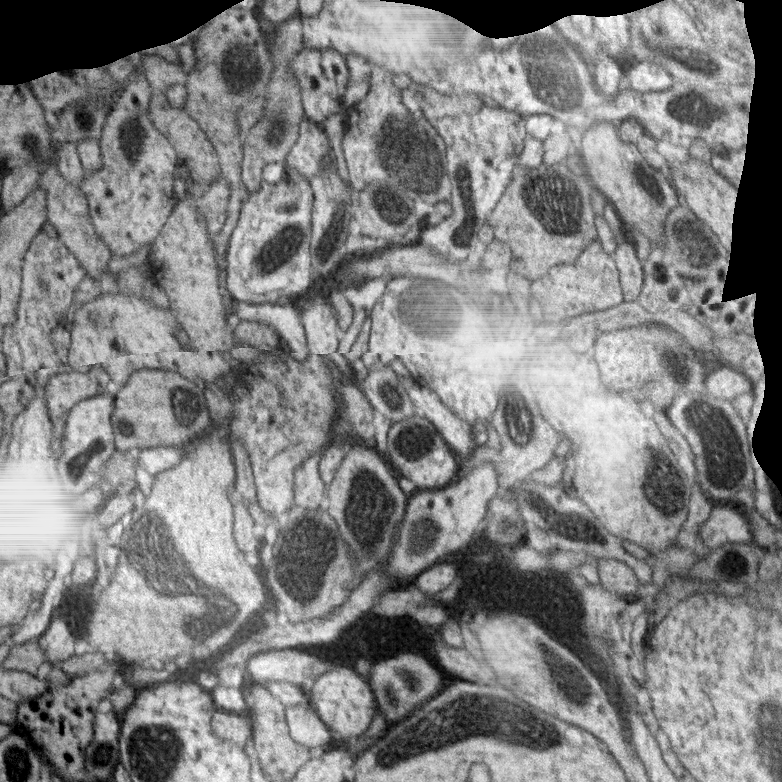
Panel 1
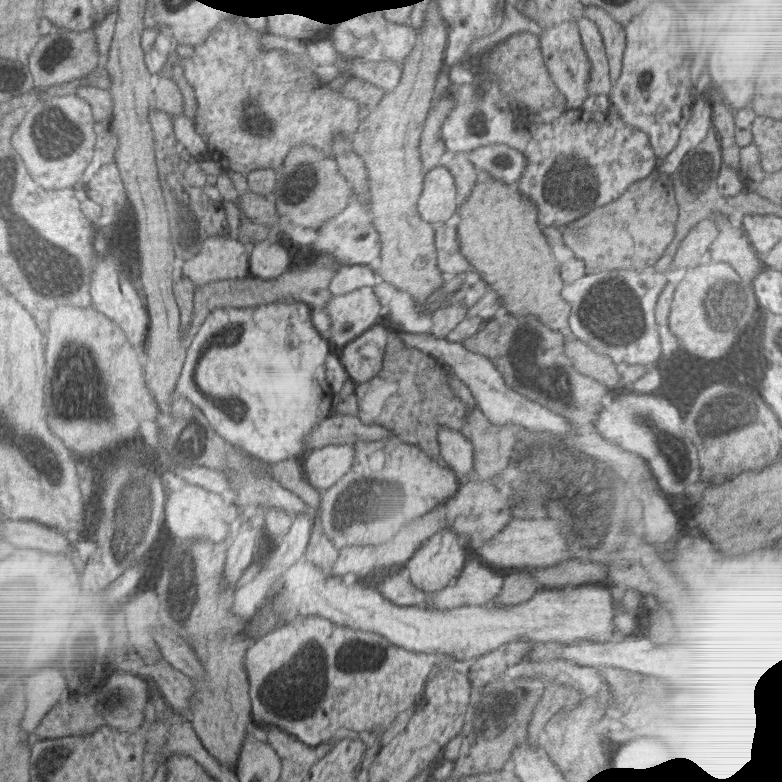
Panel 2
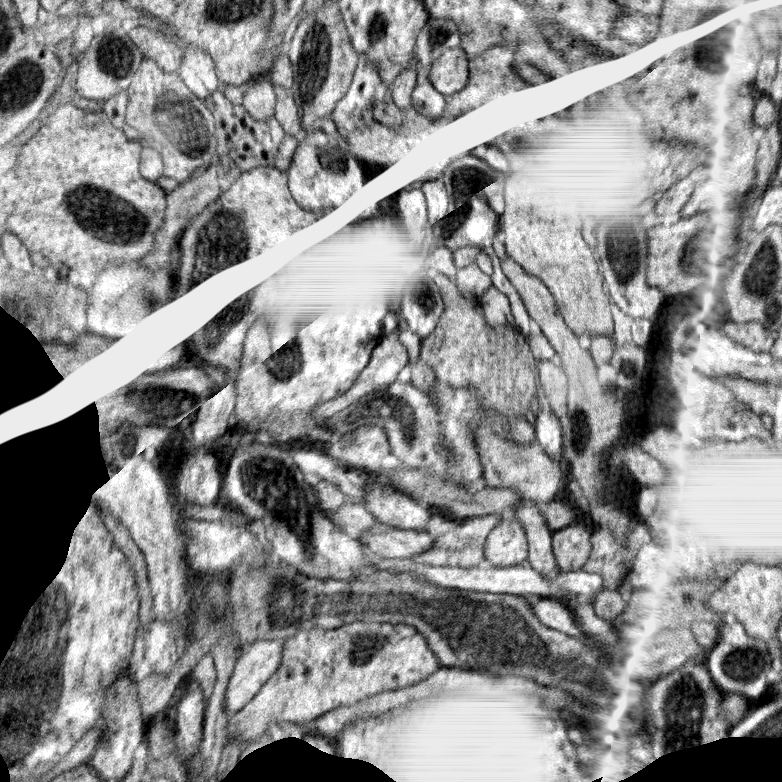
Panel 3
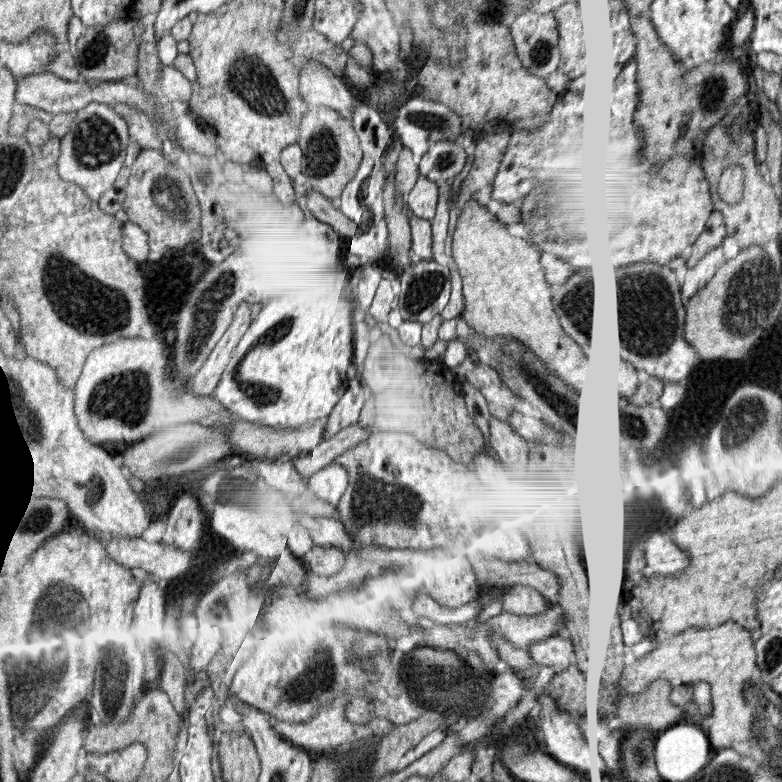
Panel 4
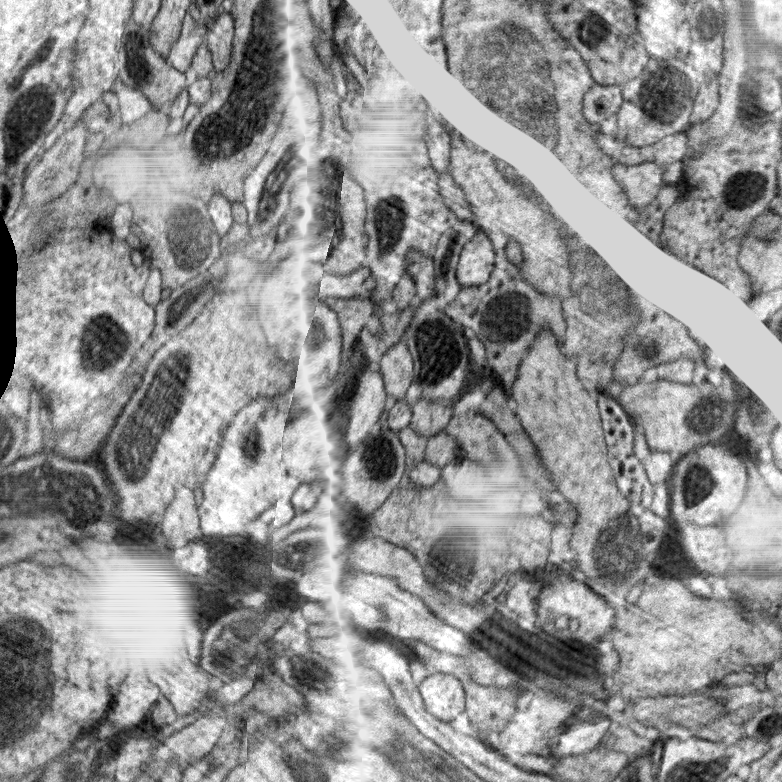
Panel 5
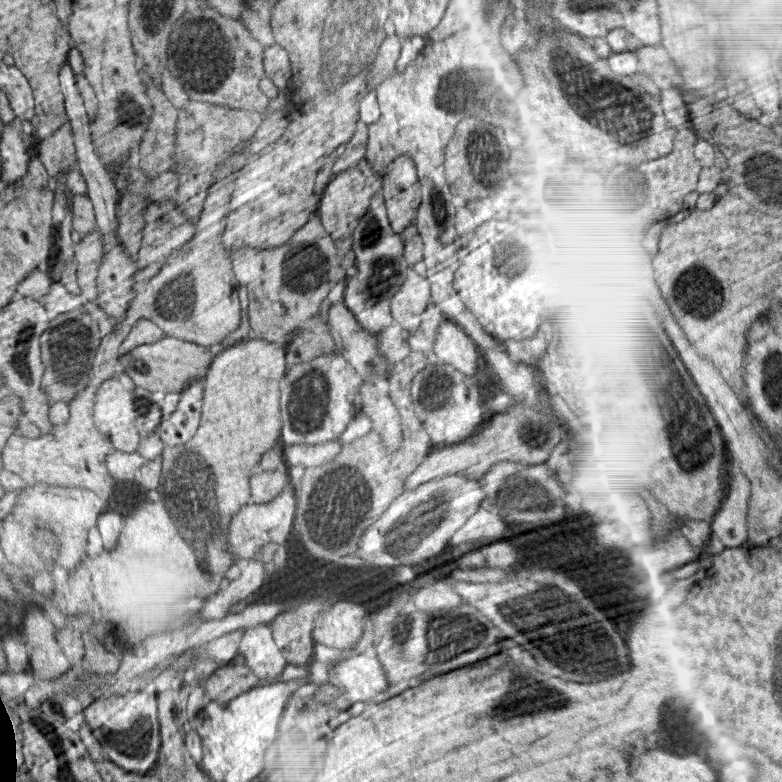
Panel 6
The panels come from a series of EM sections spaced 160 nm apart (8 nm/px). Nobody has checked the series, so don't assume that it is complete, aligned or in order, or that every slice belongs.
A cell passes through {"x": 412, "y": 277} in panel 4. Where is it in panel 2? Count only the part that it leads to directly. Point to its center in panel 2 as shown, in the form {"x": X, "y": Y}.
{"x": 464, "y": 287}

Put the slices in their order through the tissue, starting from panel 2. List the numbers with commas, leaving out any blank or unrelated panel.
2, 4, 3, 5, 6, 1

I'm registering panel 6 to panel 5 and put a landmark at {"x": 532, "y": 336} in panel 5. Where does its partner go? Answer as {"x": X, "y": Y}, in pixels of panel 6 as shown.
{"x": 277, "y": 289}

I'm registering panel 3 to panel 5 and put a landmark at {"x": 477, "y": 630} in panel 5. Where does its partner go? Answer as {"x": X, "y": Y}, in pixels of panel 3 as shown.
{"x": 531, "y": 486}

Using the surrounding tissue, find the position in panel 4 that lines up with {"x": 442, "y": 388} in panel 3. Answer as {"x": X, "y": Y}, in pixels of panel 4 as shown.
{"x": 387, "y": 447}

